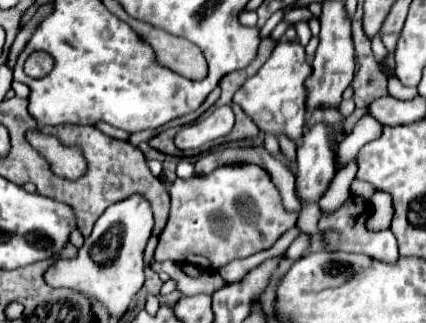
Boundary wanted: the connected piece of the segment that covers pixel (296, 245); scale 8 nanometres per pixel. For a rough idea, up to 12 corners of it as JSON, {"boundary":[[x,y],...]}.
{"boundary":[[301,233],[285,252],[296,261],[309,247],[310,237]]}

